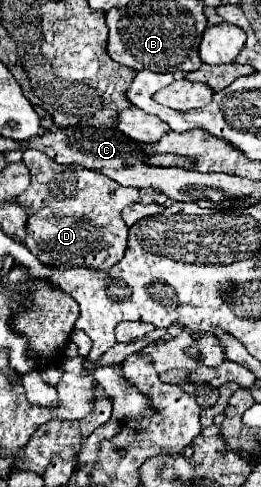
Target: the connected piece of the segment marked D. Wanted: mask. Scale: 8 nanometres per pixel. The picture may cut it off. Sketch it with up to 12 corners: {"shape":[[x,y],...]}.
{"shape":[[25,150],[27,248],[111,268],[139,198],[101,172]]}

